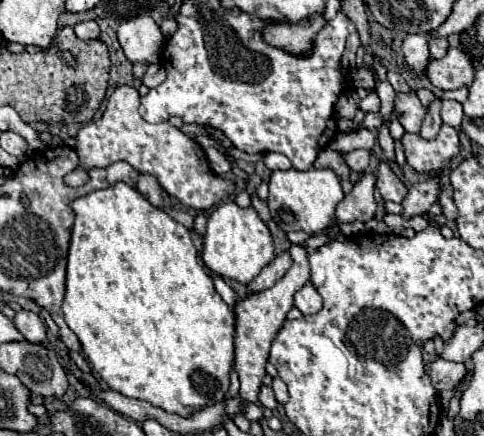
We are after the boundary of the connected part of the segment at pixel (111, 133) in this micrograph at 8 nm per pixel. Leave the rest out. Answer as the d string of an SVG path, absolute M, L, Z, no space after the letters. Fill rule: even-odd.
M117 87L115 93L109 97L107 109L103 113L103 117L99 121L91 121L85 127L79 129L77 133L77 143L75 143L75 151L79 155L79 165L87 165L87 169L101 169L101 167L109 167L117 161L127 161L131 163L139 173L151 173L159 179L161 187L177 197L185 207L197 209L197 211L205 211L211 209L213 205L217 205L225 195L229 195L235 187L231 181L221 179L219 175L215 175L209 169L205 151L201 149L199 143L195 143L191 137L187 137L181 129L173 127L171 123L147 123L141 115L139 115L139 93L135 87Z

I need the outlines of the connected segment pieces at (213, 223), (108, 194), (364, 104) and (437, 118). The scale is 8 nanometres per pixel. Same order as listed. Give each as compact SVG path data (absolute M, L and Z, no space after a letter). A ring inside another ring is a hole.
M233 201L221 203L209 215L201 257L211 271L215 271L223 277L231 277L231 279L241 281L241 283L249 283L275 257L273 235L253 207L243 209Z
M119 181L113 187L93 191L85 197L71 201L71 209L75 211L75 223L71 229L71 243L69 243L69 257L67 257L67 293L63 301L63 313L69 329L79 337L85 357L89 359L91 367L99 373L99 377L117 393L133 399L149 401L155 407L161 407L169 413L177 415L191 415L207 405L225 399L229 391L229 373L233 369L233 353L235 353L235 313L233 309L221 299L221 295L213 287L213 279L207 275L203 265L199 265L197 249L191 241L191 231L173 221L165 211L153 207L135 187Z
M371 91L365 99L359 99L359 101L357 101L357 105L359 105L359 109L361 109L361 111L365 111L365 113L379 111L379 97L377 97L377 93L375 93L375 91Z
M439 99L429 105L427 115L425 115L425 119L423 119L423 125L421 125L421 133L419 133L423 139L433 139L433 137L437 137L441 125L443 125L441 115L439 115L439 109L441 109L441 101L439 101Z

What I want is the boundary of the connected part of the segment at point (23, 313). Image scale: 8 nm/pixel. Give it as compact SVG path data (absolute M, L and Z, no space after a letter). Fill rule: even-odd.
M21 309L21 311L17 311L13 323L15 323L17 331L27 341L31 341L31 343L43 343L45 341L47 329L45 329L45 325L43 325L43 321L41 321L41 317L37 313L27 311L27 309Z

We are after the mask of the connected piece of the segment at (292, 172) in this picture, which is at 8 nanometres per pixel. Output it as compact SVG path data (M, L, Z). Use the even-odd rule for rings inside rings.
M287 169L287 171L273 171L269 179L269 209L273 221L285 231L305 231L309 235L317 235L325 231L325 227L333 219L335 205L343 199L341 179L333 169Z

